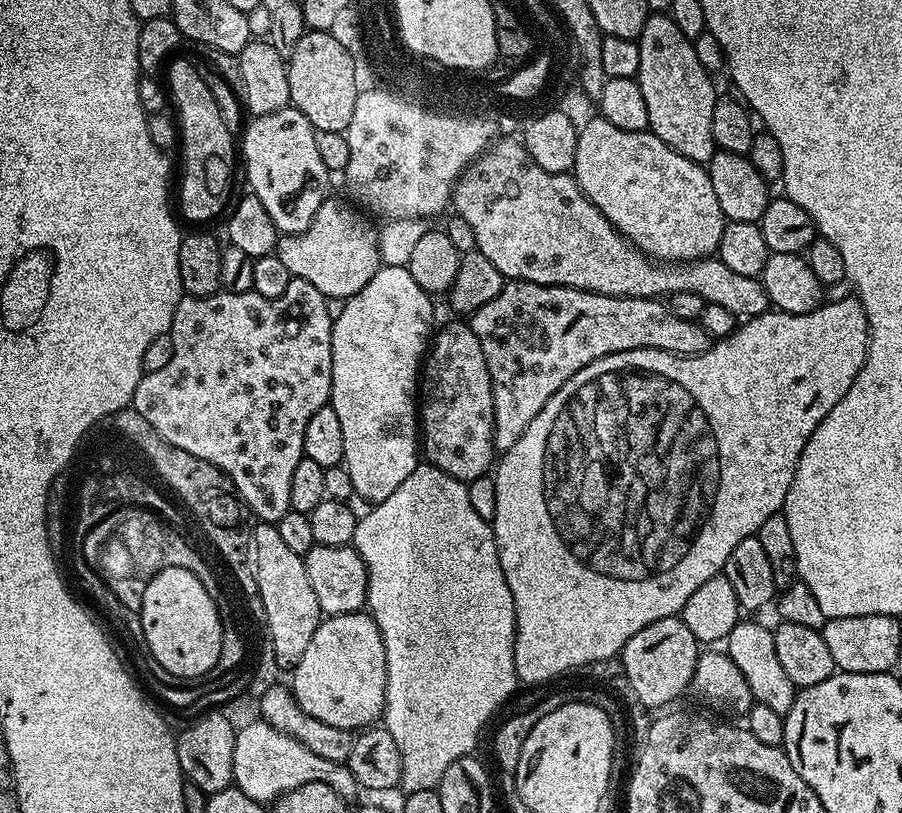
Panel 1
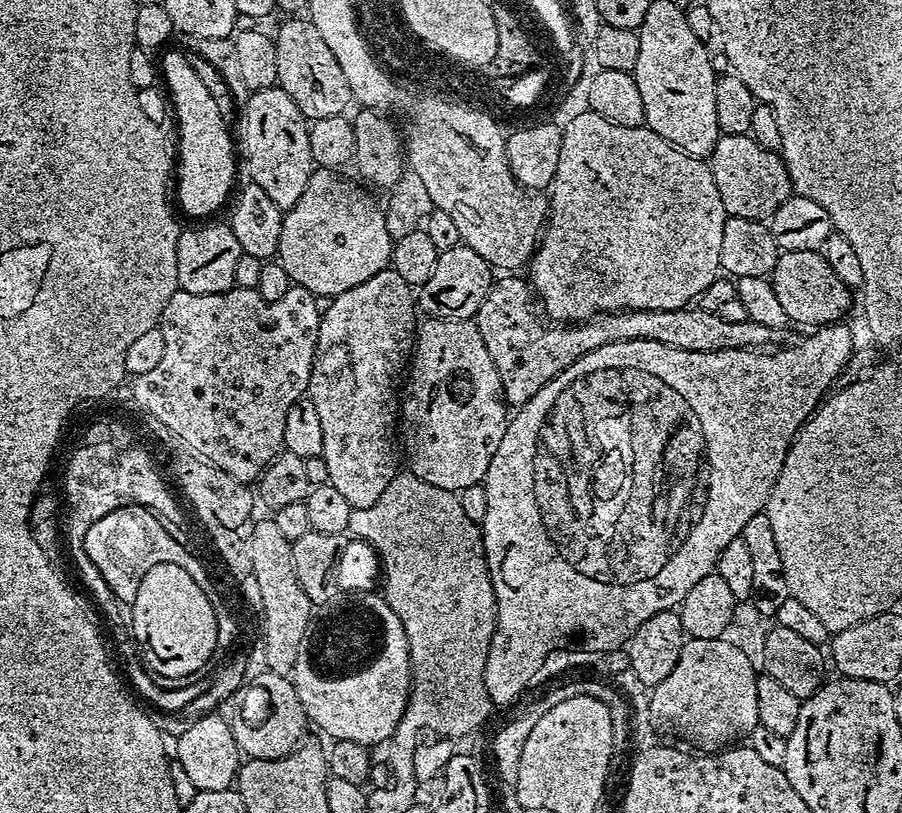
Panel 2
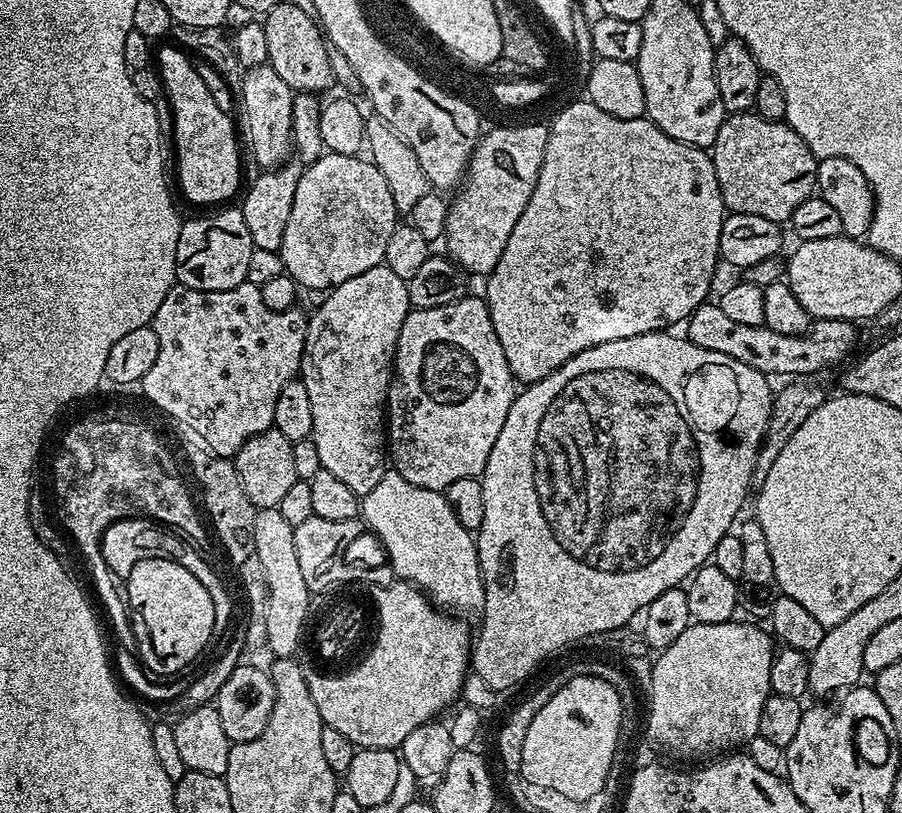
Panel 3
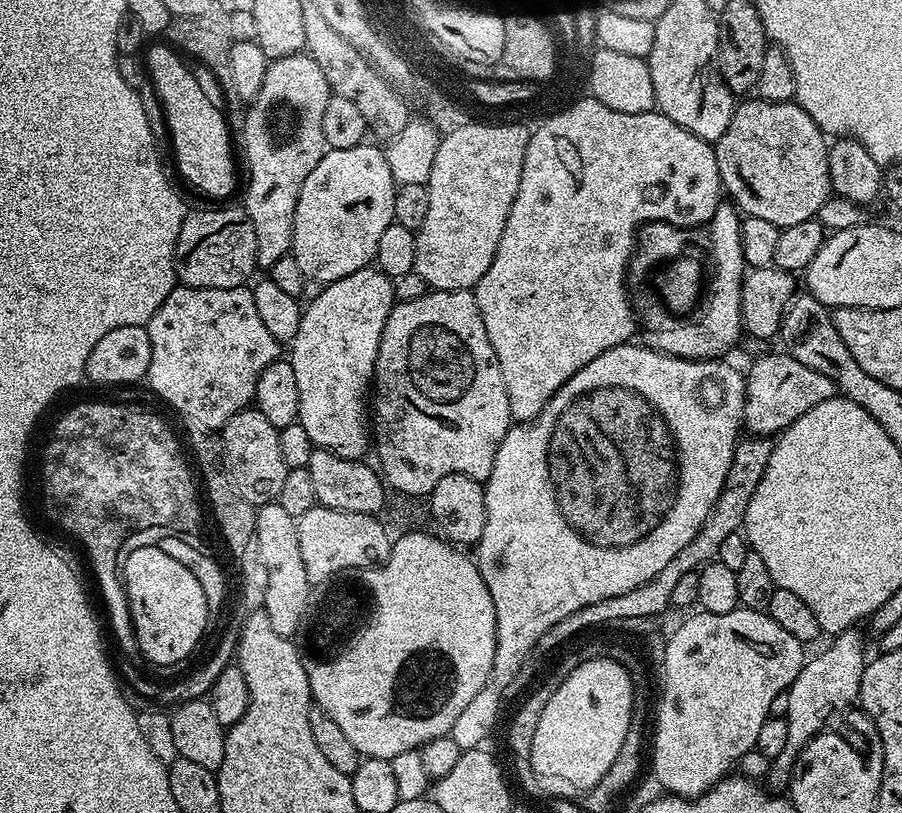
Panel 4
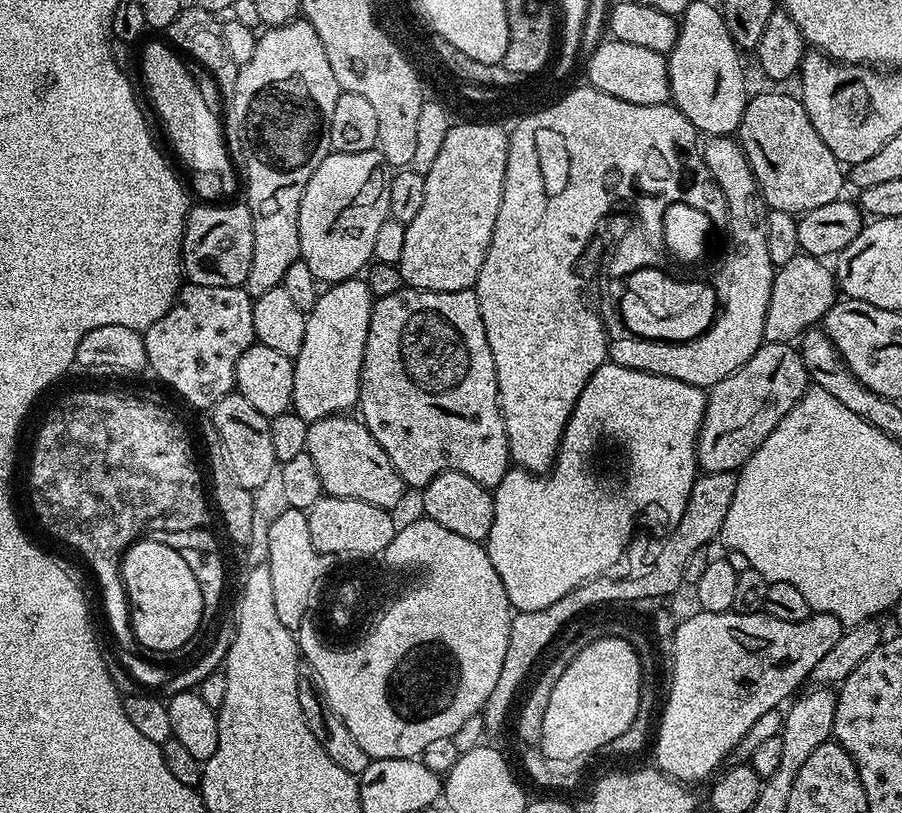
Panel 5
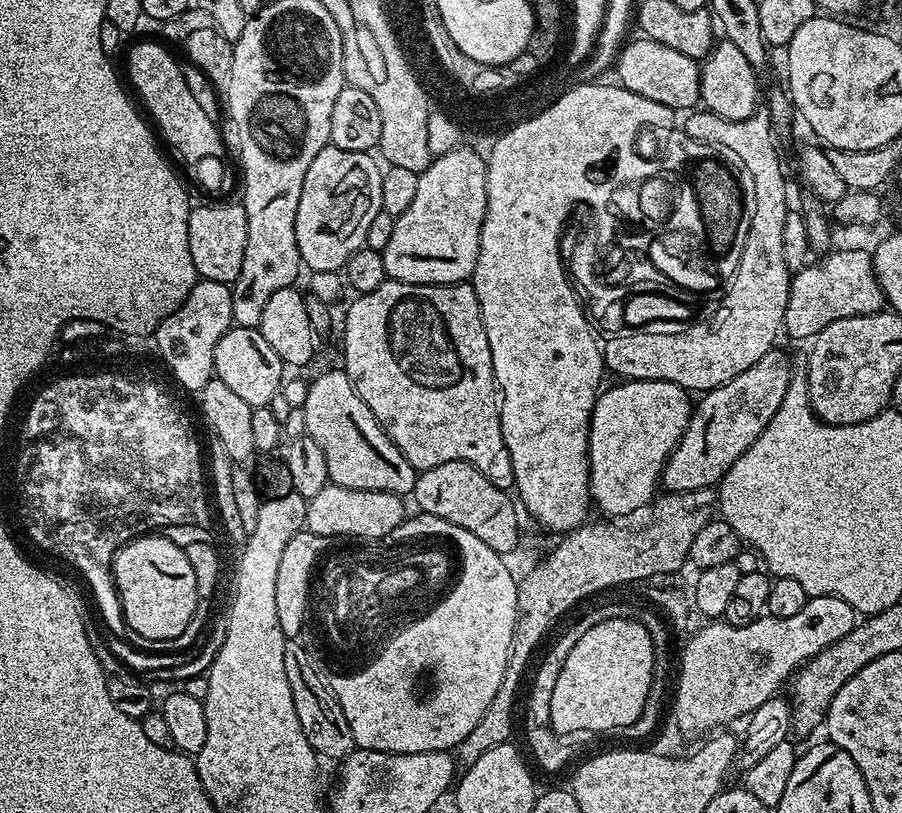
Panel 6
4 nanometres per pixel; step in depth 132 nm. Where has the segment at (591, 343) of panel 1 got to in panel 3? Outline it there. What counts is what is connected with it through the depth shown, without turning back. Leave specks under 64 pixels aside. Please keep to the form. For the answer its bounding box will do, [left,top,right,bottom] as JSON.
[686,302,857,378]

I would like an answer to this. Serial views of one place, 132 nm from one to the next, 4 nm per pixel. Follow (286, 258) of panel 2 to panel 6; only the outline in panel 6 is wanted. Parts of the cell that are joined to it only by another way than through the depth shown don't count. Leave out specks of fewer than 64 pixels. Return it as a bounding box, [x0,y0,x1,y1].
[294,146,384,272]

